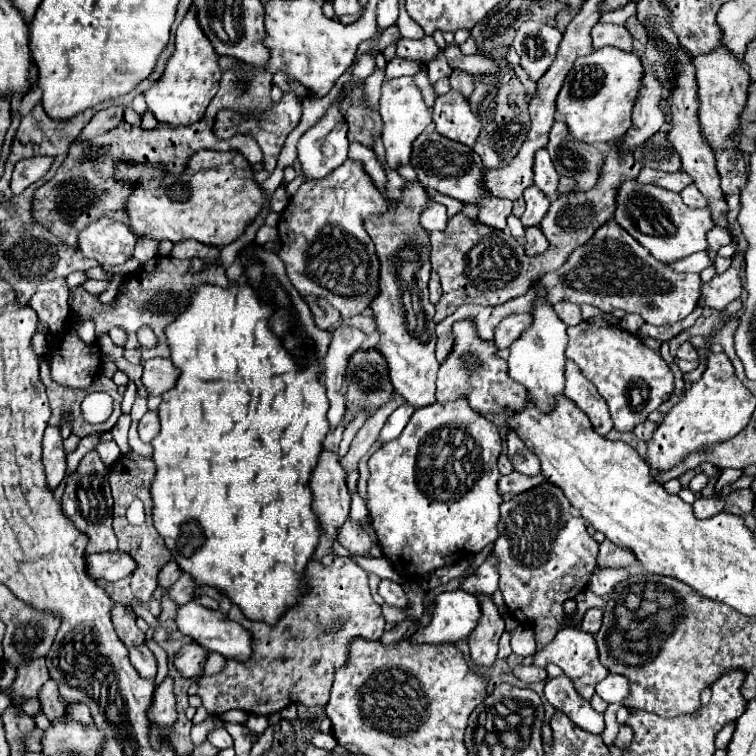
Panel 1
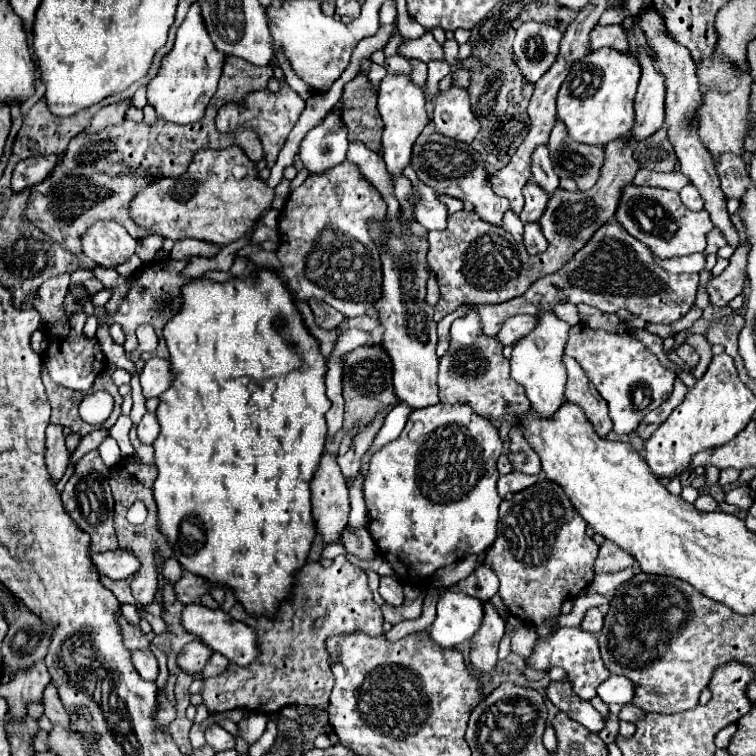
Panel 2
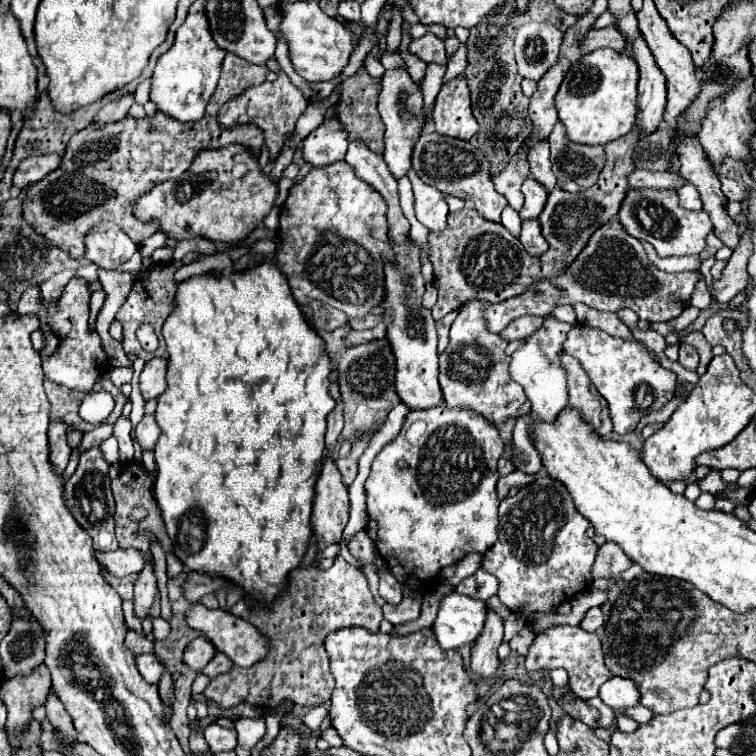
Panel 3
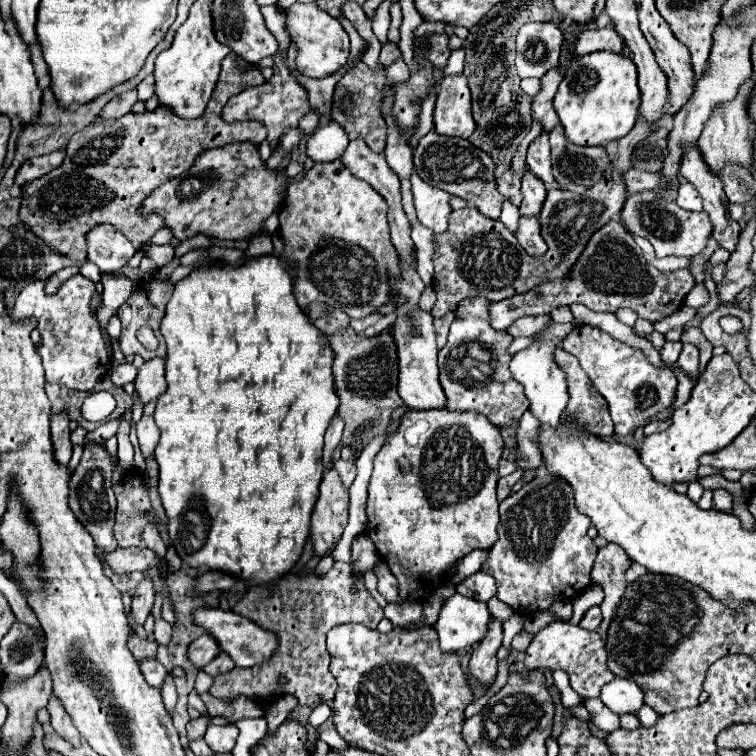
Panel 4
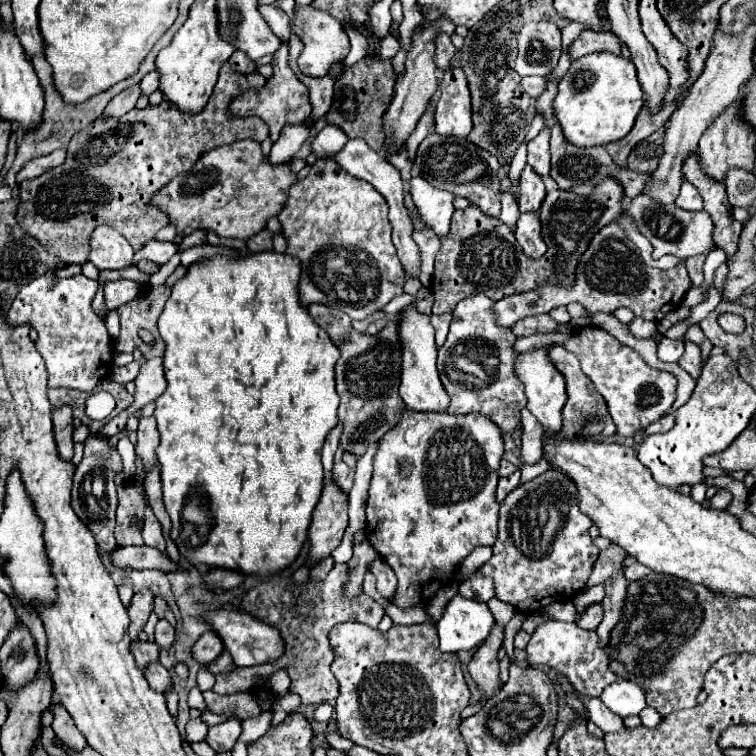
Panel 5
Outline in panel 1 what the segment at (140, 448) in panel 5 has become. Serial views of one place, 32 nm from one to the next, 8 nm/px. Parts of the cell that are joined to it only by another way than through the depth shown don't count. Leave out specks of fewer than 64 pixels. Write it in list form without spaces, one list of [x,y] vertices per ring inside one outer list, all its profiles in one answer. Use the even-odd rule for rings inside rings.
[[[146,412],[138,424],[138,434],[142,442],[152,442],[160,432],[160,422],[158,422],[158,412]]]

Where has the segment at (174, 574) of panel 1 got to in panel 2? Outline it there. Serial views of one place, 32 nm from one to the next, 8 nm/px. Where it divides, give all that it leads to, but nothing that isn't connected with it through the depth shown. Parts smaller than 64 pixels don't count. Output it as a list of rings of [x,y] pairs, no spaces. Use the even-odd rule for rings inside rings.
[[[170,556],[166,560],[166,566],[164,566],[164,576],[166,576],[166,582],[176,582],[180,576],[182,576],[182,566],[178,564],[178,560],[174,556]]]

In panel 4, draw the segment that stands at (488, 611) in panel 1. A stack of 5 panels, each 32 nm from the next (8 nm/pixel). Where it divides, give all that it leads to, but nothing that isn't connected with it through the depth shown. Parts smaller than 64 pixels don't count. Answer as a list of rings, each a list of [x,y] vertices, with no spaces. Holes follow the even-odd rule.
[[[492,620],[492,624],[488,626],[488,636],[484,636],[484,640],[474,648],[468,664],[470,674],[478,682],[482,682],[486,690],[492,688],[498,674],[496,652],[500,646],[502,646],[502,624],[498,620]]]

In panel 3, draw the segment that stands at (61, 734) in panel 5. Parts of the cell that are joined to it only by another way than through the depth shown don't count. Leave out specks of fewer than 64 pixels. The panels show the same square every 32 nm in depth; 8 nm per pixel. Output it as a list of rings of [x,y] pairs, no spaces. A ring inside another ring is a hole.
[[[50,692],[48,696],[48,704],[46,704],[46,714],[48,714],[48,720],[50,724],[54,726],[56,732],[60,732],[62,736],[78,742],[78,732],[72,724],[72,718],[68,716],[68,712],[64,710],[64,704],[60,704],[58,696],[54,692]]]

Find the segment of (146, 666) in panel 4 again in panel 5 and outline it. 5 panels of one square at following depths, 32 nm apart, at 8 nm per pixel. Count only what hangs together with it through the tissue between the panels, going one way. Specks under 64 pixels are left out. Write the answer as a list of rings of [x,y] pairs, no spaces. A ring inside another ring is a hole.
[[[160,662],[152,664],[152,668],[148,668],[148,672],[146,672],[144,676],[146,676],[148,684],[150,684],[156,692],[166,694],[166,692],[174,686],[174,682],[172,682],[172,674],[170,674]]]

